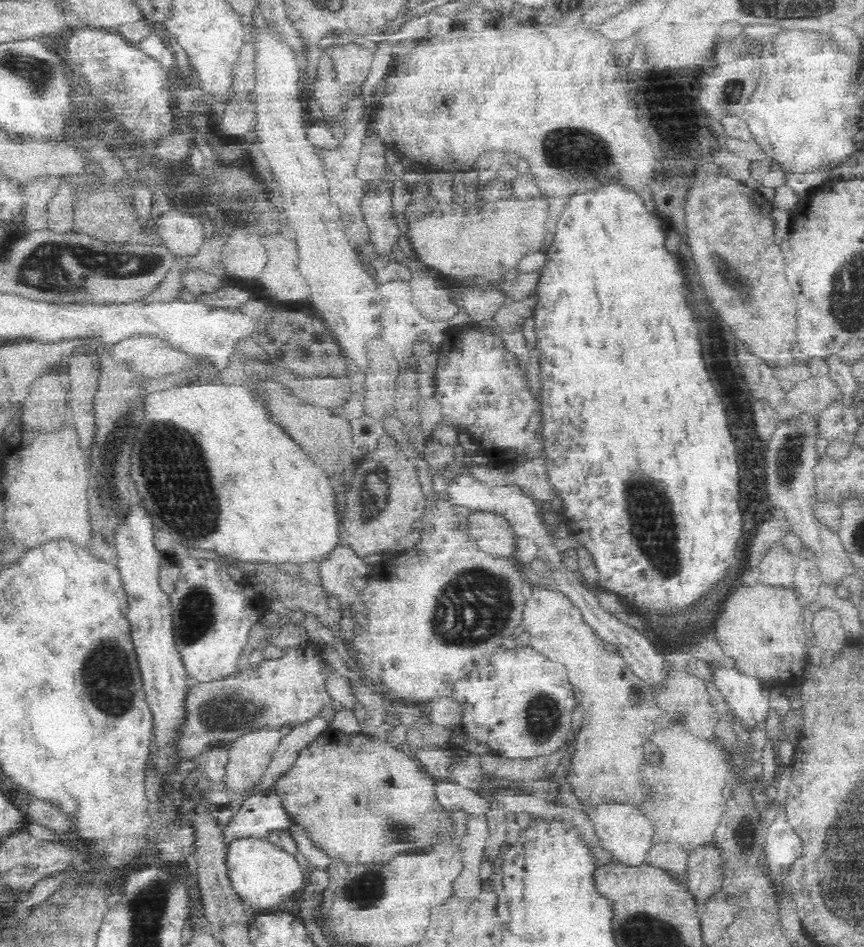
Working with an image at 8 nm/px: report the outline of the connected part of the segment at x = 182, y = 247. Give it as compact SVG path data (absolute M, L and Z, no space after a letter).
M170 209L159 215L154 214L152 219L158 235L163 239L163 245L176 257L186 257L196 254L200 245L205 240L200 218L182 213L178 209Z

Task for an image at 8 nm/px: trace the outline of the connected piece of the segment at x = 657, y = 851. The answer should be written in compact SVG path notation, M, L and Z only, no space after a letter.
M672 842L653 844L645 858L646 864L654 868L662 868L672 880L676 881L676 884L685 884L687 881L686 864L688 861L688 853Z

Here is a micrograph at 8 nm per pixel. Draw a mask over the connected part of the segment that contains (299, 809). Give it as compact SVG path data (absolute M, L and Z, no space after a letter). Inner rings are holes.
M334 728L324 729L313 741L310 741L308 746L299 750L296 760L292 763L292 766L288 770L285 770L273 783L273 786L268 789L268 792L273 792L277 798L281 800L282 808L286 811L288 818L293 824L300 825L302 829L311 838L312 844L325 852L332 861L339 861L350 864L362 864L366 866L373 866L375 864L382 864L394 860L398 854L404 854L404 852L410 852L412 846L410 844L416 844L416 820L418 820L418 850L428 850L426 846L434 846L440 836L446 832L446 840L452 840L456 837L456 824L454 824L454 818L452 818L451 811L444 809L442 803L438 801L438 795L436 795L436 779L430 774L424 771L422 762L420 759L413 758L406 755L401 748L396 748L390 744L388 740L374 739L370 735L363 734L362 732L348 734L341 730ZM398 826L404 826L404 832L396 832Z

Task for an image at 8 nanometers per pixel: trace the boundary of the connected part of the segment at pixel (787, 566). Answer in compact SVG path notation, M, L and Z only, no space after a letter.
M774 544L758 563L760 566L760 582L776 584L776 586L790 586L796 570L796 558L784 550L784 545Z

